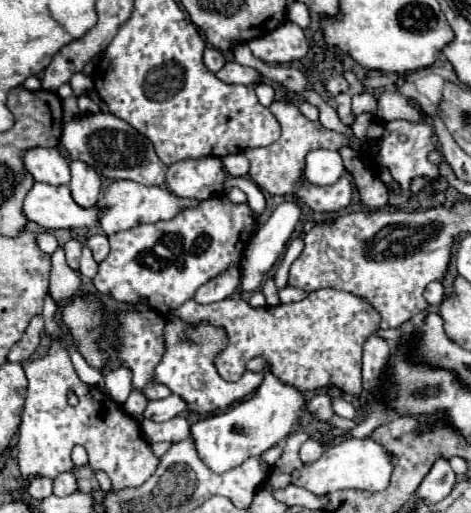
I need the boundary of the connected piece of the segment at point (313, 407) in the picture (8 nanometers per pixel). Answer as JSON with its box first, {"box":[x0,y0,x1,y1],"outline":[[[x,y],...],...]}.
{"box":[308,392,334,420],"outline":[[[320,392],[308,402],[308,412],[314,414],[318,420],[330,420],[334,416],[330,404],[332,404],[332,396],[326,392]]]}

